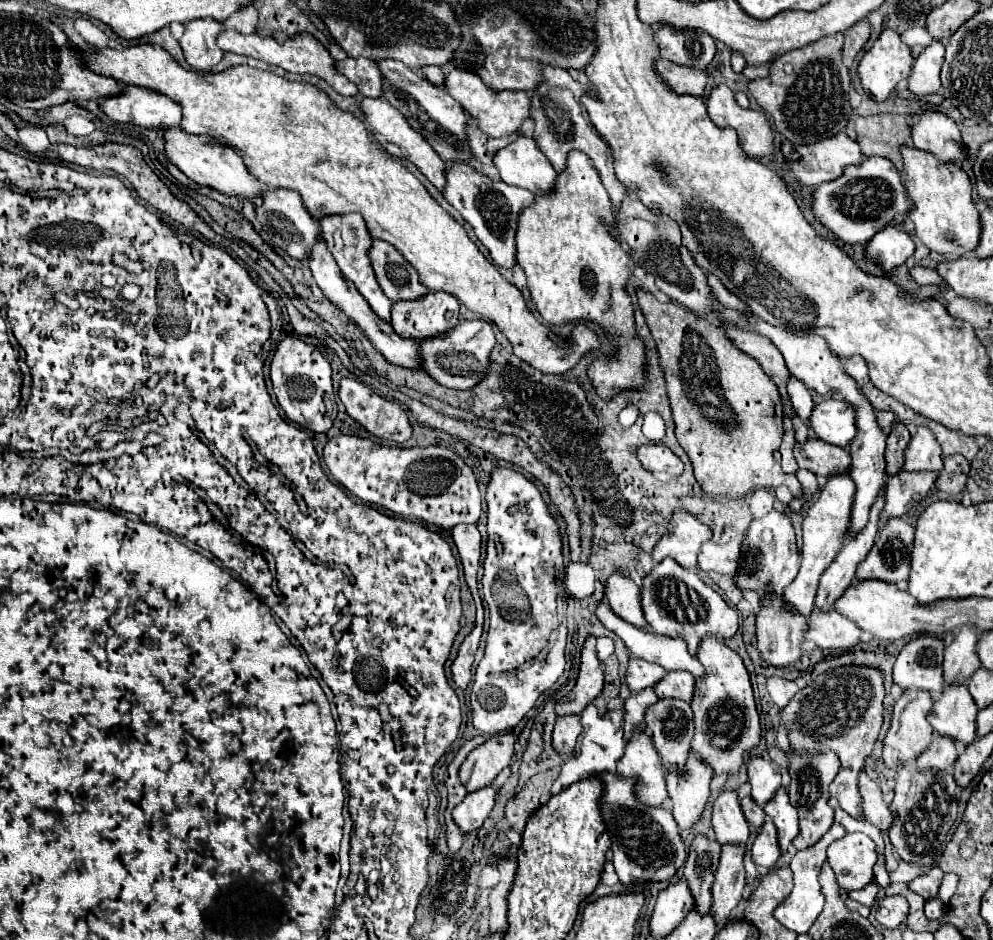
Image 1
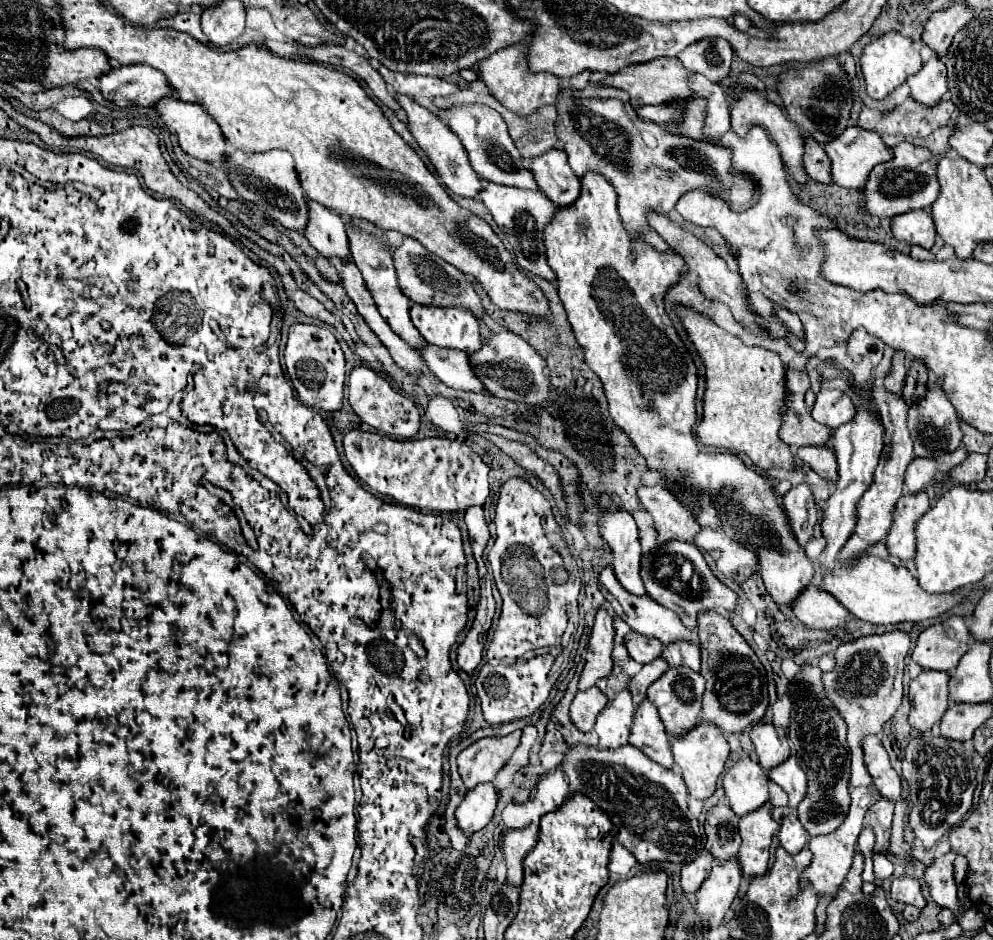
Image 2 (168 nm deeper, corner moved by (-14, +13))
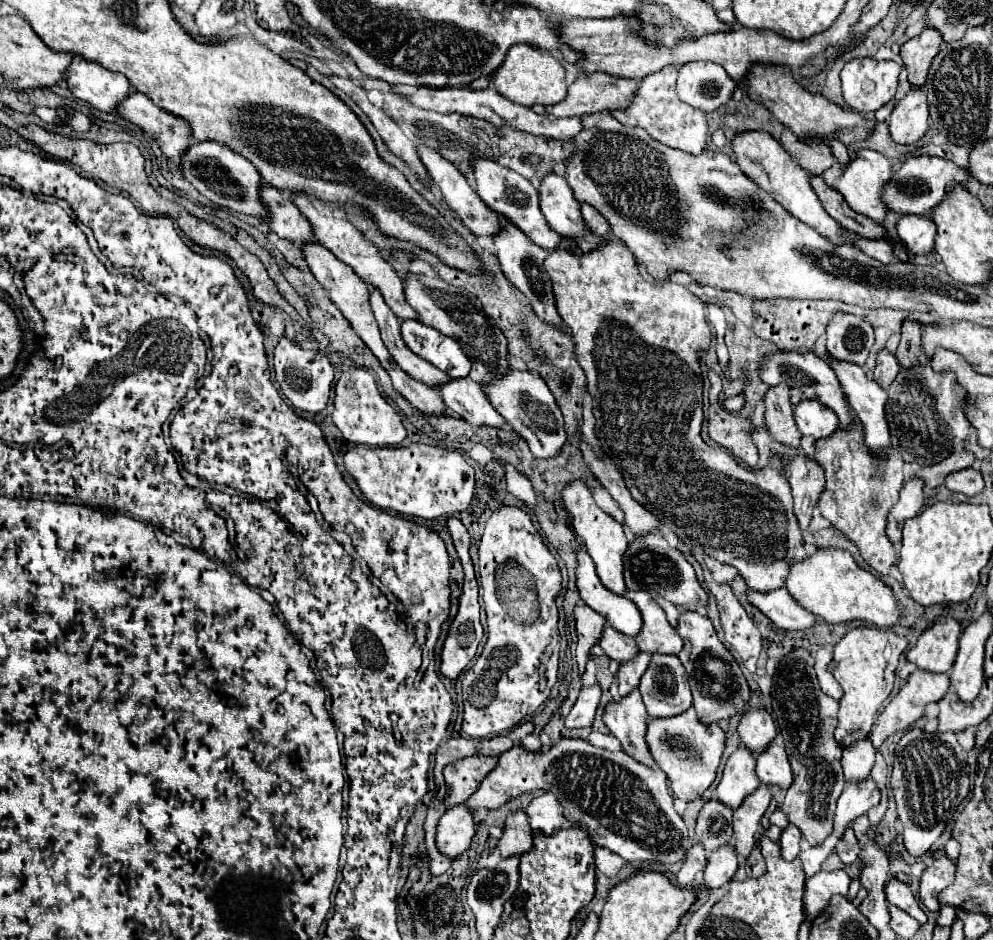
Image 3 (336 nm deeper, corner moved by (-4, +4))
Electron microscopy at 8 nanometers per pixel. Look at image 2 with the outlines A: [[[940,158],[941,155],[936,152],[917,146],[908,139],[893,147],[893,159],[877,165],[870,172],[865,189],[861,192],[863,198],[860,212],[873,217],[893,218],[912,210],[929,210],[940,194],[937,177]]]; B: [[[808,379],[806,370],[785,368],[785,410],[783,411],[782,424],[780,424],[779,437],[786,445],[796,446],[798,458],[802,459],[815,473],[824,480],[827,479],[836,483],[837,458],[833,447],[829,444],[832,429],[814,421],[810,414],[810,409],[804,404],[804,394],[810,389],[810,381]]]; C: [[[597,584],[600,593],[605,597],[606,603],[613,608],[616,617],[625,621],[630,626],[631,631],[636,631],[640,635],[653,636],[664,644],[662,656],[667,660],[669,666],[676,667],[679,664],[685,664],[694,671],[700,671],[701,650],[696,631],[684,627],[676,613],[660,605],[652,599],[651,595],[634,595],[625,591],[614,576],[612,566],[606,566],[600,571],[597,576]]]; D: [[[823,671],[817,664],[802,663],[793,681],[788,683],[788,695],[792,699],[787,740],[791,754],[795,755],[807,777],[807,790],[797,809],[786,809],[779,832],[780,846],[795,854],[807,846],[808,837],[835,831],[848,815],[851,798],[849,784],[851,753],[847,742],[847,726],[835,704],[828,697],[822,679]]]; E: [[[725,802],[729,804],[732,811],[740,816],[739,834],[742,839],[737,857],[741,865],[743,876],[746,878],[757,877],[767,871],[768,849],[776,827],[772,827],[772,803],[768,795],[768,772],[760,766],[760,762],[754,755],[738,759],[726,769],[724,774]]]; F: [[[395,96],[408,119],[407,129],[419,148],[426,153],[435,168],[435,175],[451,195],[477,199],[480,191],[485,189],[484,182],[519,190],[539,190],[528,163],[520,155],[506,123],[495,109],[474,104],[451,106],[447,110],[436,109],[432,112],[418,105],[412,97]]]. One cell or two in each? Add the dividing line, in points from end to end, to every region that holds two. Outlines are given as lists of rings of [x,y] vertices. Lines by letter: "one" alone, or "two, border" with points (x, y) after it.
A: one
B: two, border (828, 444), (800, 445), (796, 447)
C: two, border (664, 644), (676, 639), (689, 639), (698, 644)
D: two, border (796, 809), (797, 819), (804, 827), (808, 836)
E: two, border (768, 801), (754, 809), (740, 816)
F: two, border (432, 112), (459, 139), (472, 169), (484, 181)

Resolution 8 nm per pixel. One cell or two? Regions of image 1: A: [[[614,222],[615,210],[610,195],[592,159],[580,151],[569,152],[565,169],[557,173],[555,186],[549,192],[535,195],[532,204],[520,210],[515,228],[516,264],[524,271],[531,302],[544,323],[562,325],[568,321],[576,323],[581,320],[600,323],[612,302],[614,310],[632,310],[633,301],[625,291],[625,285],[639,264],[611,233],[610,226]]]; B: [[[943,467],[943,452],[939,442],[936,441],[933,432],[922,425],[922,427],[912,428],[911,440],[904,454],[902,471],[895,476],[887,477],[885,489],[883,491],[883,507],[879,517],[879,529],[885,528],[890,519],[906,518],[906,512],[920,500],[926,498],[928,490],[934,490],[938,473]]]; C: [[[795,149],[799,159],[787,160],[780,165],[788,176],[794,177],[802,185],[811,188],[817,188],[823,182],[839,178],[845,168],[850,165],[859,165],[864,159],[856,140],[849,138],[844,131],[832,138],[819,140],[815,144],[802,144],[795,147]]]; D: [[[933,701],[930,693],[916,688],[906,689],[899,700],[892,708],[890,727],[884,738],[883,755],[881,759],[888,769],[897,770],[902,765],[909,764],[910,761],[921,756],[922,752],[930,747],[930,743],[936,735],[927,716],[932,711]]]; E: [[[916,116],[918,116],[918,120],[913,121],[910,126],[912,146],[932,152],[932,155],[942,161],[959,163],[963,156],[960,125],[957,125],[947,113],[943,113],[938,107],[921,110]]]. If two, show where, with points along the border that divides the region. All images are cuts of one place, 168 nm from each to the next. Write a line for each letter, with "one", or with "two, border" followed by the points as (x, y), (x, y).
A: one
B: two, border (902, 469), (931, 470), (937, 473)
C: one
D: one
E: one

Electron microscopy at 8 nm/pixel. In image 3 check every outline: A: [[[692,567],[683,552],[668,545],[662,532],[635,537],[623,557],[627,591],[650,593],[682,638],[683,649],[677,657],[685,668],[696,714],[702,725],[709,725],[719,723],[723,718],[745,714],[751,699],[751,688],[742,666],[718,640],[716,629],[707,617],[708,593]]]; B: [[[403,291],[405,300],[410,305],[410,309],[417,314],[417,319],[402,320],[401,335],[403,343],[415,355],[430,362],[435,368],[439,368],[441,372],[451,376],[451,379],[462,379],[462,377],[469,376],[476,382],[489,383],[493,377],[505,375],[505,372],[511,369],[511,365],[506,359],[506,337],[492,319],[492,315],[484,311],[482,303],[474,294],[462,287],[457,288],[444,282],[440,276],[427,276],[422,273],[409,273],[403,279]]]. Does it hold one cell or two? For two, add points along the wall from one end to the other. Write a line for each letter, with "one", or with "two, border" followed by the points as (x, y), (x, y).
A: two, border (706, 615), (695, 610), (684, 611), (677, 618), (677, 628)
B: two, border (417, 320), (445, 335), (452, 336), (460, 344), (470, 361), (469, 375)

